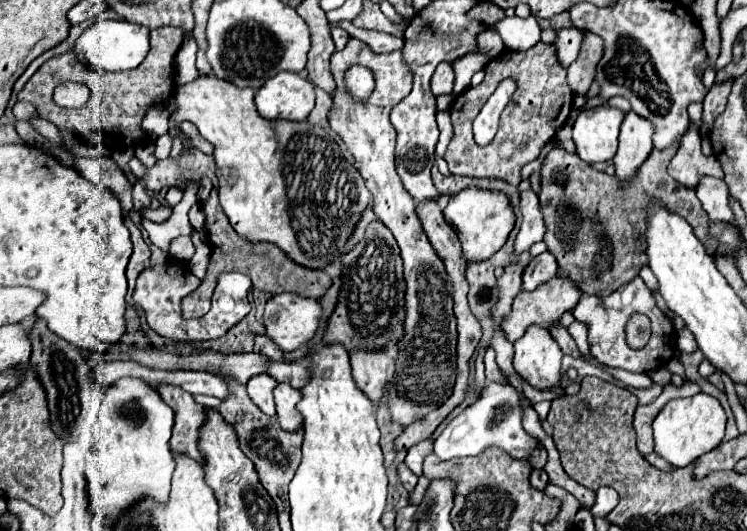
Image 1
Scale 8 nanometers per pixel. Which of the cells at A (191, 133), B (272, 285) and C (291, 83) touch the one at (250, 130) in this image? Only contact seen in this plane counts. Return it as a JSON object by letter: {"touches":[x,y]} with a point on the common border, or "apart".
{"A":{"touches":[199,133]},"B":{"touches":[261,242]},"C":{"touches":[272,119]}}

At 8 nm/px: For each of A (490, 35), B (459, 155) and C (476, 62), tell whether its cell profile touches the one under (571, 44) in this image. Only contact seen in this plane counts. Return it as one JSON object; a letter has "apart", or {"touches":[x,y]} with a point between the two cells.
{"A":"apart","B":{"touches":[557,57]},"C":"apart"}

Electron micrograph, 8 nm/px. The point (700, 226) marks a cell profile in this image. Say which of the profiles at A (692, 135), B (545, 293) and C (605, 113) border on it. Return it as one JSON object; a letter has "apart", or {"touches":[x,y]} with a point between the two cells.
{"A":{"touches":[672,176]},"B":{"touches":[572,282]},"C":{"touches":[581,158]}}

